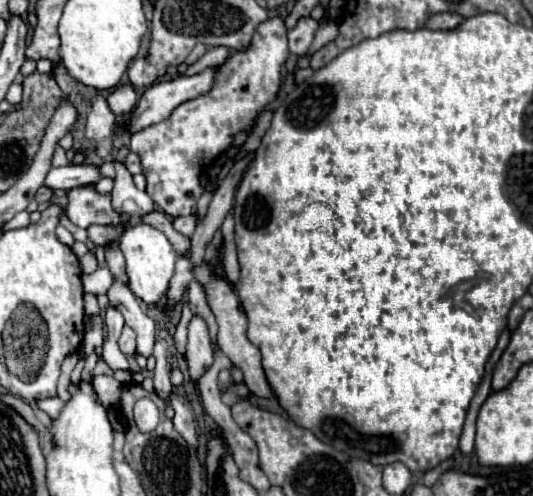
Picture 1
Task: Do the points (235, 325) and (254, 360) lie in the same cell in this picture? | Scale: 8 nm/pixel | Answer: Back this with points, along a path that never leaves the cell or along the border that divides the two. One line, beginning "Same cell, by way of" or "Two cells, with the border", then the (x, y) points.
Same cell, by way of (244, 344)

